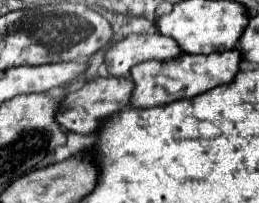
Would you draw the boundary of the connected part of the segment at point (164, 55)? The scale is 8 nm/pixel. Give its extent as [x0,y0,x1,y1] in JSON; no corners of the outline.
[105,33,181,77]

